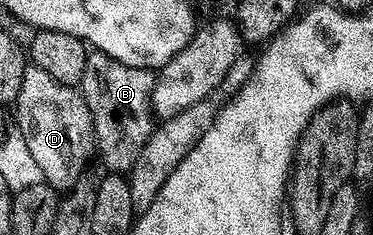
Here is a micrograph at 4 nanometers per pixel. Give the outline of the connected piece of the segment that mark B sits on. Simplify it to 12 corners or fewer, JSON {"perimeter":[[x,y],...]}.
{"perimeter":[[88,53],[81,93],[104,171],[126,175],[157,125],[156,75]]}

